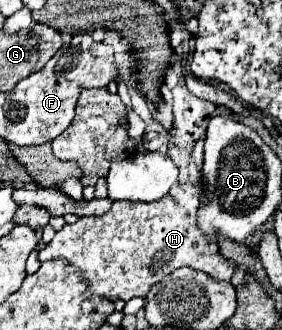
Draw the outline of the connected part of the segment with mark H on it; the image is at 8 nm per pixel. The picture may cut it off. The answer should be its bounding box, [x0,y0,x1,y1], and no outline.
[40,183,234,301]

